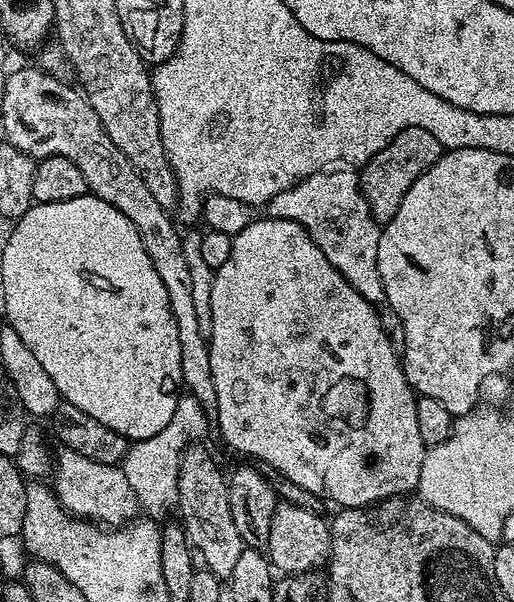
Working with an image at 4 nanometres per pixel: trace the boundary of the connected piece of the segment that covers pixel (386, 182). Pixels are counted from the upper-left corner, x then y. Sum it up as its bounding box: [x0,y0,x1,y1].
[359,126,444,226]

